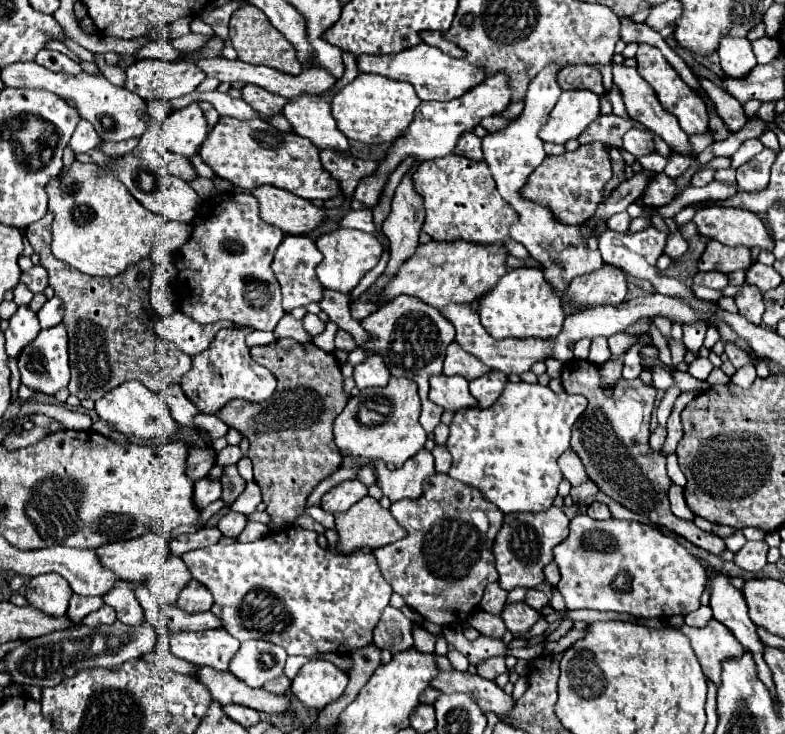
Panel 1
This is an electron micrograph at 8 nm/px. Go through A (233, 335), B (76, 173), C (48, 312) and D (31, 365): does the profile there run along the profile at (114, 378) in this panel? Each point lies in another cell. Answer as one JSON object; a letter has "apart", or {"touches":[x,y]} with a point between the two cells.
{"A":{"touches":[186,371]},"B":{"touches":[75,266]},"C":{"touches":[62,306]},"D":{"touches":[68,352]}}

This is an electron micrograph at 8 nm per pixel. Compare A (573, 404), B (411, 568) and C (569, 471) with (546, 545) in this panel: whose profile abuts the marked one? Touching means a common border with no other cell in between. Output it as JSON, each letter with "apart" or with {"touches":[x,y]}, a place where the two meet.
{"A":{"touches":[529,511]},"B":{"touches":[492,547]},"C":"apart"}

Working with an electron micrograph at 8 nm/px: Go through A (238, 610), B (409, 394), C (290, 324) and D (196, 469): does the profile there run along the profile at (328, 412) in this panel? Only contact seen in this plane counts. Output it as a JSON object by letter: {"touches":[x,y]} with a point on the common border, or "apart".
{"A":{"touches":[282,528]},"B":{"touches":[333,426]},"C":{"touches":[294,339]},"D":"apart"}

